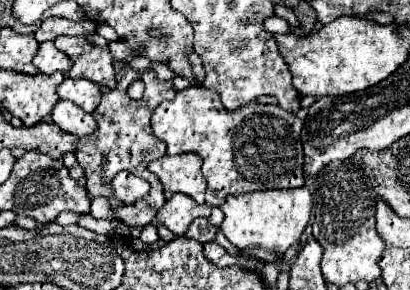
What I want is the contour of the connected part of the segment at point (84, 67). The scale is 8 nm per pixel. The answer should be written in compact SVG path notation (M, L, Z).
M61 35L55 39L55 47L69 55L73 67L69 69L69 77L75 79L89 79L103 87L115 87L115 73L113 73L113 59L109 49L97 47L81 37Z

